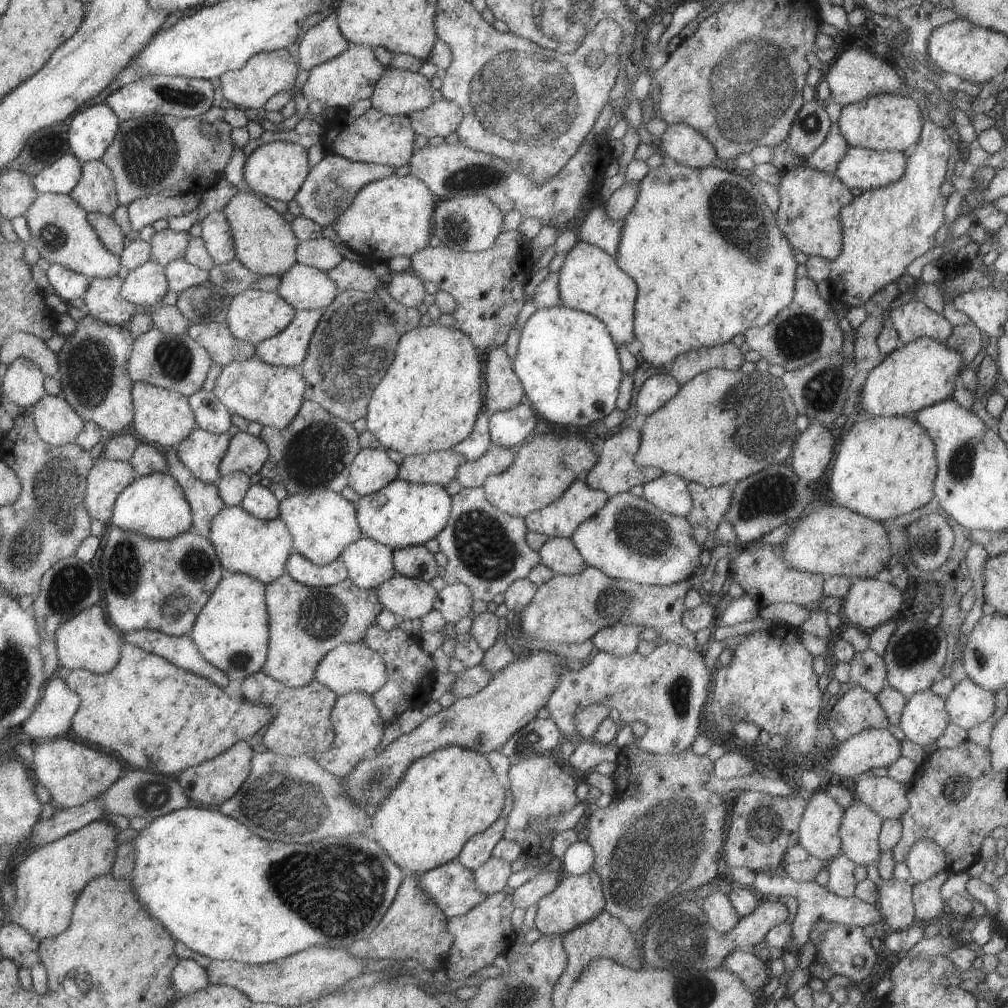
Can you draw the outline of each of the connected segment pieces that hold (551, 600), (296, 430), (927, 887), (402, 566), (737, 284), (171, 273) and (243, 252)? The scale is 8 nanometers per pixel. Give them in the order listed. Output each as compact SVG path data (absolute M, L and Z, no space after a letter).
M586 566L579 574L553 575L547 582L540 584L536 588L531 602L521 612L518 612L517 616L512 616L521 630L522 636L514 639L508 635L507 639L522 645L528 644L532 639L543 640L549 644L565 642L565 644L572 645L590 640L599 629L603 629L607 625L613 626L615 623L621 623L622 625L641 625L647 630L655 630L658 632L659 638L665 641L703 653L705 647L695 641L694 634L683 626L680 619L681 613L685 610L683 597L687 590L689 590L689 580L669 586L638 585L631 581L612 579L603 574L601 570Z
M304 400L293 420L285 428L277 430L267 425L262 426L258 437L266 444L268 455L258 473L268 478L271 483L283 484L288 495L313 494L322 490L339 493L348 484L348 468L360 451L357 436L351 423L334 417L313 401Z
M943 868L927 880L912 885L915 918L933 922L946 913L946 902L941 898L939 888L947 878L948 871L947 868Z
M423 545L392 549L394 572L406 577L418 578L428 583L437 576L438 566L433 555Z
M666 161L657 168L648 169L638 182L636 201L629 214L622 220L619 242L616 252L617 266L627 273L636 284L634 302L633 332L637 342L641 344L639 359L657 366L669 365L678 354L701 347L719 346L730 341L736 334L745 332L751 327L767 324L784 306L787 306L794 295L795 258L793 248L783 236L775 222L775 214L765 206L763 197L757 191L757 184L752 178L743 178L733 171L721 170L718 167L691 168L675 161Z
M183 257L166 264L164 275L168 290L176 294L186 288L199 286L209 279L208 271L190 265Z
M239 187L222 211L232 232L235 256L247 270L256 275L282 275L296 262L296 246L299 241L290 224L253 191Z

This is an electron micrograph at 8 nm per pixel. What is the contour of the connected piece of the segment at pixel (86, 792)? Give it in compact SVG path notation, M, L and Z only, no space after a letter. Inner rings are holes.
M55 737L39 744L33 751L32 762L32 778L48 790L55 805L66 809L97 799L123 774L119 760L115 760L113 756L63 737Z

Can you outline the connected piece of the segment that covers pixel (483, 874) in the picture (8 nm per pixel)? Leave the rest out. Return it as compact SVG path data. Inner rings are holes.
M489 857L481 866L473 872L474 885L486 896L491 893L503 891L509 875L509 863L502 858Z

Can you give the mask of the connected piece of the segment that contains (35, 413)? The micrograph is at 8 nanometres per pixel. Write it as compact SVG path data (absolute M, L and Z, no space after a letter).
M45 393L27 413L33 419L38 437L51 446L73 443L84 425L62 394Z

